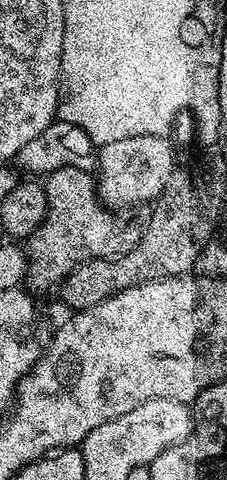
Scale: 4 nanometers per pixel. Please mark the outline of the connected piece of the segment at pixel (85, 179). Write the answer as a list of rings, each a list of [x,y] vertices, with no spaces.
[[[60,169],[47,175],[44,180],[46,197],[50,203],[48,214],[44,222],[25,241],[26,262],[29,268],[28,276],[38,288],[46,288],[49,284],[57,285],[66,279],[66,276],[80,264],[91,258],[105,258],[119,256],[133,248],[136,243],[136,231],[126,220],[121,220],[117,211],[105,206],[99,199],[96,180],[89,171],[84,169]]]

